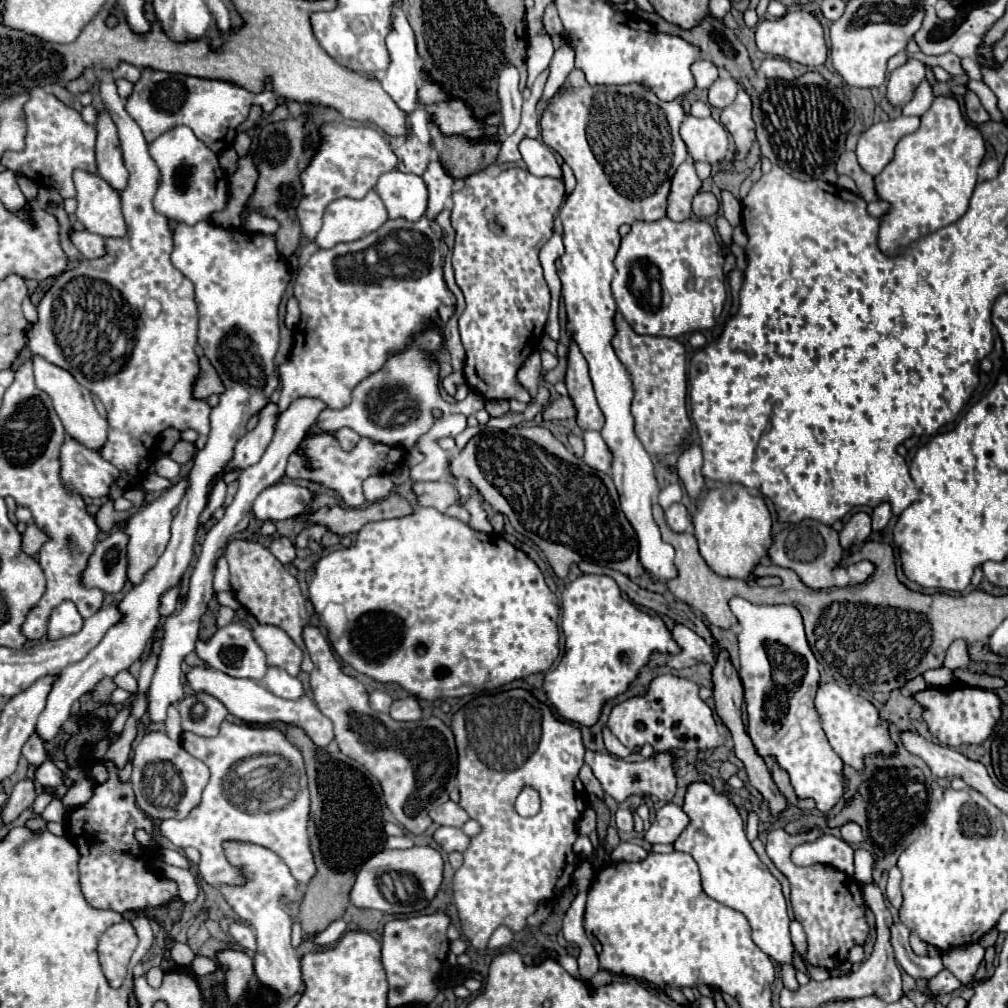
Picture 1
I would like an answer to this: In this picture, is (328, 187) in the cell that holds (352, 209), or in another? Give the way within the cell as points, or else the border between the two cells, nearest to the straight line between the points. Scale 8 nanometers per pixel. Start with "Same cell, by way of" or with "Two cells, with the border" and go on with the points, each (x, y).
Two cells, with the border (314, 241), (319, 230), (322, 228), (322, 217), (325, 210), (331, 202), (338, 199), (363, 199), (371, 190), (375, 189)

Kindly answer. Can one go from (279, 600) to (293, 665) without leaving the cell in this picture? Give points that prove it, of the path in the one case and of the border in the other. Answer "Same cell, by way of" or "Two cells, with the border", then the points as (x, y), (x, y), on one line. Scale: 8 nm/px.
Two cells, with the border (246, 611), (250, 612), (259, 624), (268, 624), (281, 628), (283, 632), (289, 635), (289, 638), (302, 650), (301, 671)

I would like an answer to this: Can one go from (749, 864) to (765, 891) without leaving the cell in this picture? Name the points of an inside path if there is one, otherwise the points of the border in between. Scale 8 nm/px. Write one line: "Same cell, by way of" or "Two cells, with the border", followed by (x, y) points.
Same cell, by way of (751, 880)

